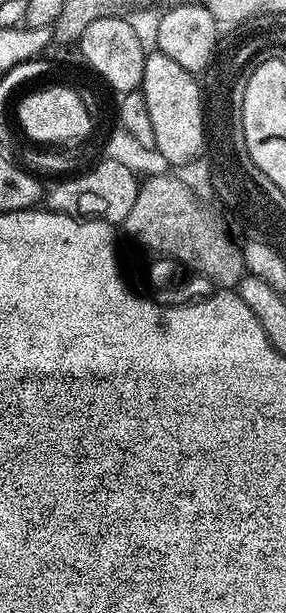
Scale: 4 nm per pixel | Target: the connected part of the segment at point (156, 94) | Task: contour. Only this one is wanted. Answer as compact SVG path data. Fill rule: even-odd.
M154 51L147 55L144 62L144 74L140 91L148 102L148 114L152 117L152 132L156 134L154 148L170 164L190 164L198 155L203 155L206 148L206 130L202 115L202 89L195 73L184 70L180 62L172 62L160 51Z

